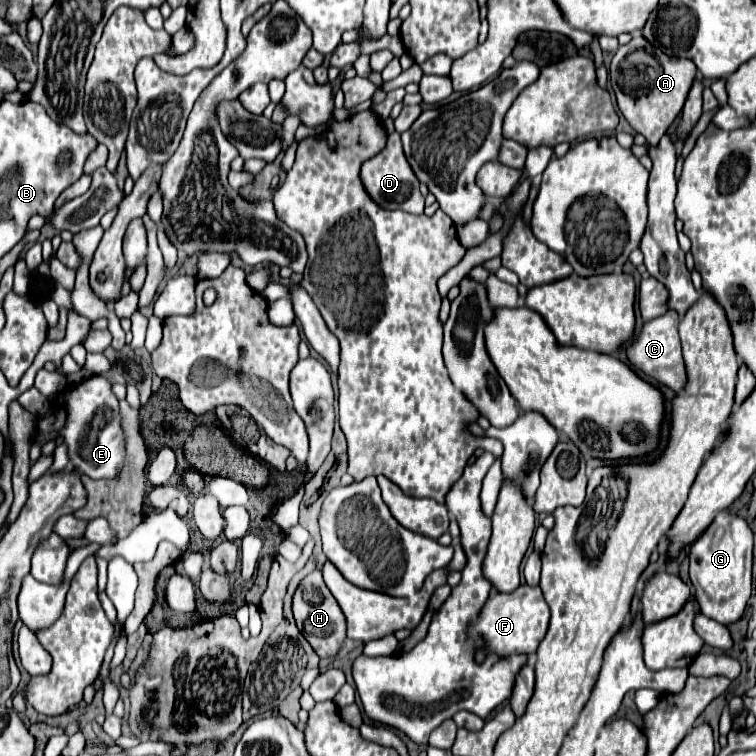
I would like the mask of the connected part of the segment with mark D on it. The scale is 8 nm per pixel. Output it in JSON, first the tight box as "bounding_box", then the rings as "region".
{"bounding_box":[361,133,423,215],"region":[[[391,133],[387,137],[387,145],[385,149],[381,149],[375,157],[371,157],[369,161],[365,161],[361,165],[361,183],[367,191],[367,195],[377,201],[379,207],[383,209],[401,209],[413,215],[421,215],[423,213],[423,195],[419,193],[419,181],[417,177],[411,173],[409,163],[405,161],[403,149],[401,149],[401,135],[399,133]]]}

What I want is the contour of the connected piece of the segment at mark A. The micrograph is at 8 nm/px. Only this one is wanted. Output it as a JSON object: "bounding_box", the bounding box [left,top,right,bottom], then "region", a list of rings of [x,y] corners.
{"bounding_box":[609,35,697,147],"region":[[[635,35],[627,45],[619,47],[613,55],[609,67],[609,81],[617,97],[617,107],[629,125],[641,133],[651,147],[667,133],[669,125],[677,119],[687,99],[687,93],[695,81],[697,67],[689,59],[675,59],[661,53],[645,41],[645,37]]]}

